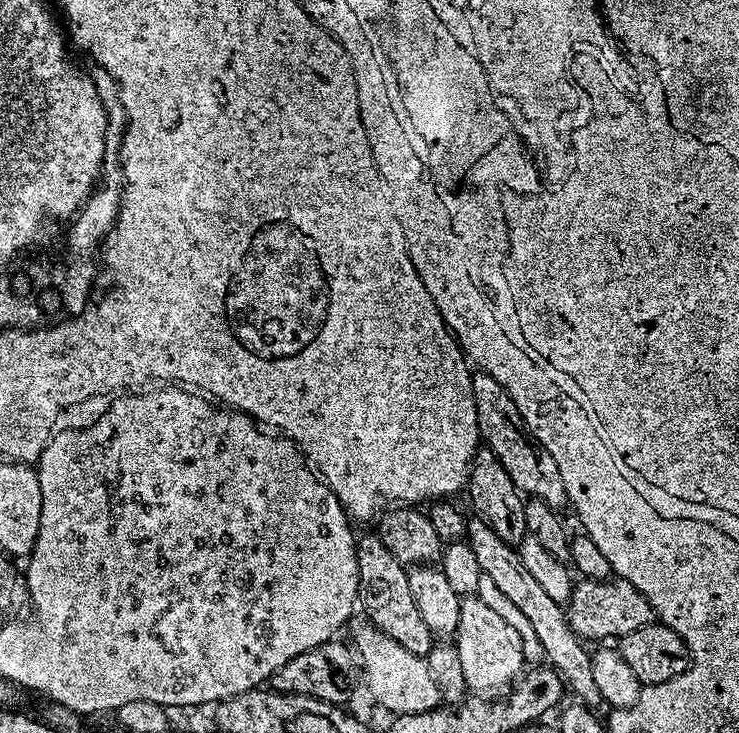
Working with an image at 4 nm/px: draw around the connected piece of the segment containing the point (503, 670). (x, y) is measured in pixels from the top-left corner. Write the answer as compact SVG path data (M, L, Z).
M478 594L461 599L454 643L462 662L465 682L473 693L503 693L525 671L524 648L522 638L518 638L518 630L514 630L514 626L510 626L510 622L495 610L490 610Z

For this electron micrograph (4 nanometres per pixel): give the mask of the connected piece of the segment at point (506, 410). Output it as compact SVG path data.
M477 371L472 378L474 406L478 410L478 426L480 439L506 466L506 474L520 489L525 497L542 500L557 510L568 504L568 491L562 482L562 470L558 470L558 462L554 462L554 454L538 442L538 438L528 429L528 423L522 418L514 398L494 379L489 372Z

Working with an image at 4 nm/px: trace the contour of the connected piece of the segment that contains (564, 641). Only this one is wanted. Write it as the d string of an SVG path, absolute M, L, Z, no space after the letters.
M475 519L468 520L466 541L473 548L483 575L494 582L494 586L498 586L498 590L502 590L502 594L506 594L506 598L510 598L510 602L514 602L514 606L518 606L518 610L526 614L526 618L530 618L530 626L534 626L534 634L538 634L538 641L544 647L547 663L560 673L571 695L573 692L576 695L573 697L585 706L600 704L602 699L597 683L594 682L593 657L584 649L587 647L569 626L565 609L554 602L554 598L550 598L550 594L546 594L546 590L542 590L542 586L530 575L530 570L526 570L519 551L507 544L487 520Z

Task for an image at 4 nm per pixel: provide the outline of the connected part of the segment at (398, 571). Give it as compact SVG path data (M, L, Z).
M379 535L360 536L356 549L358 558L358 570L360 571L360 595L362 608L369 621L375 624L380 631L394 638L410 654L427 657L434 643L432 632L422 622L422 613L418 611L418 605L414 603L414 594L410 594L410 582L408 581L408 568L380 541Z

